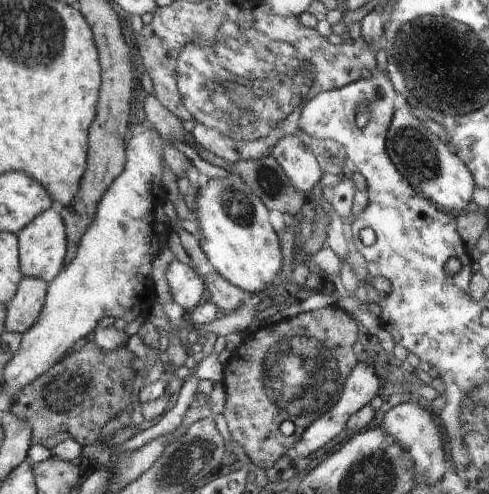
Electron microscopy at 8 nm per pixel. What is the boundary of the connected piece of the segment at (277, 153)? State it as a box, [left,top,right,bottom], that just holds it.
[271,135,323,195]

